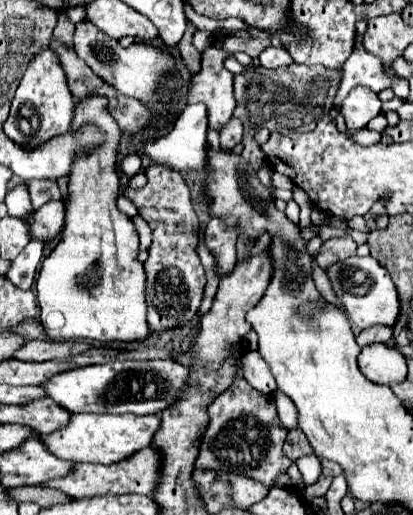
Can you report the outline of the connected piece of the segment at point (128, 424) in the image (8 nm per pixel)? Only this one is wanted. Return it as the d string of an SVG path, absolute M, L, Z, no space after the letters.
M77 413L71 415L67 427L57 429L49 435L41 435L41 441L47 445L51 453L69 461L109 461L101 465L113 465L135 455L139 449L151 447L155 433L159 431L161 417L159 415L93 415L93 413Z

